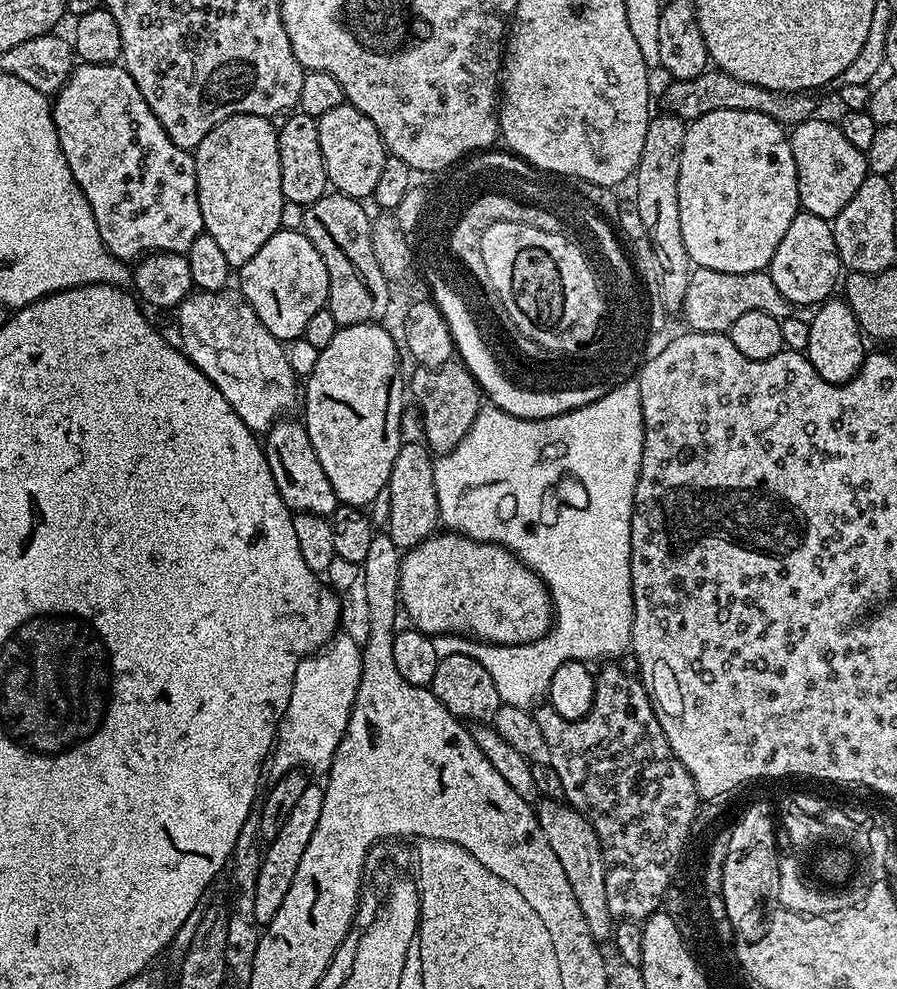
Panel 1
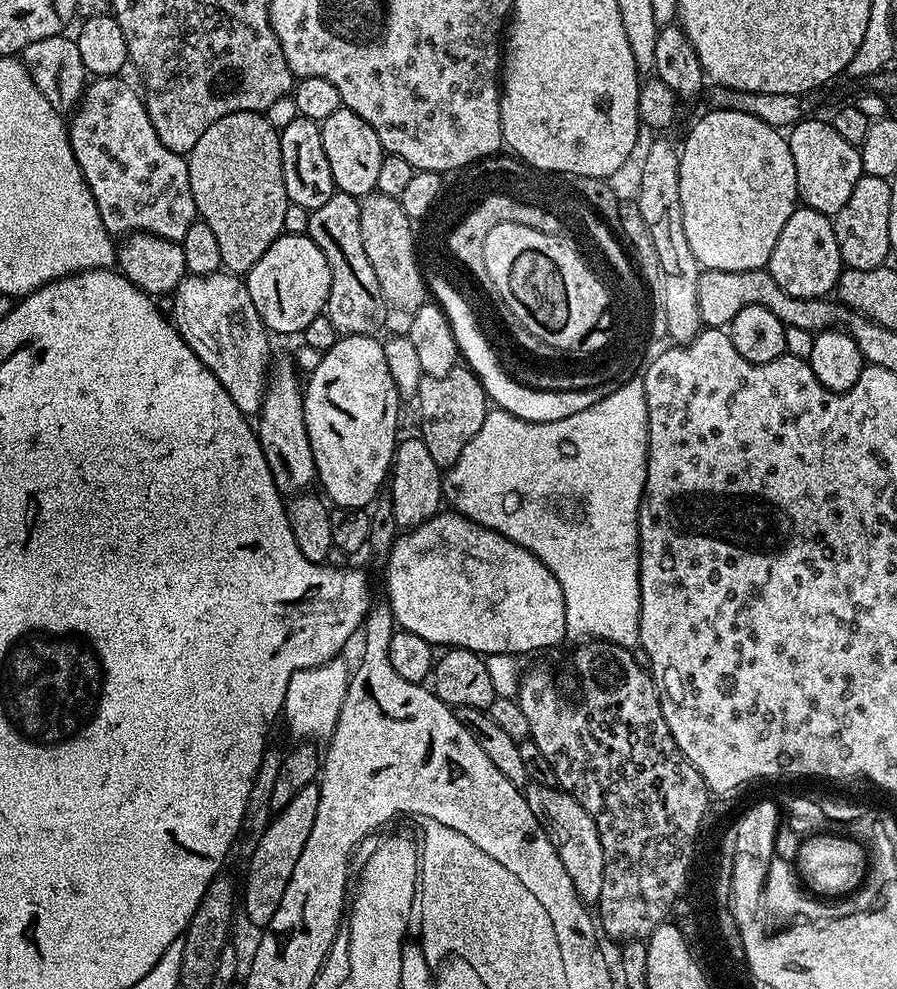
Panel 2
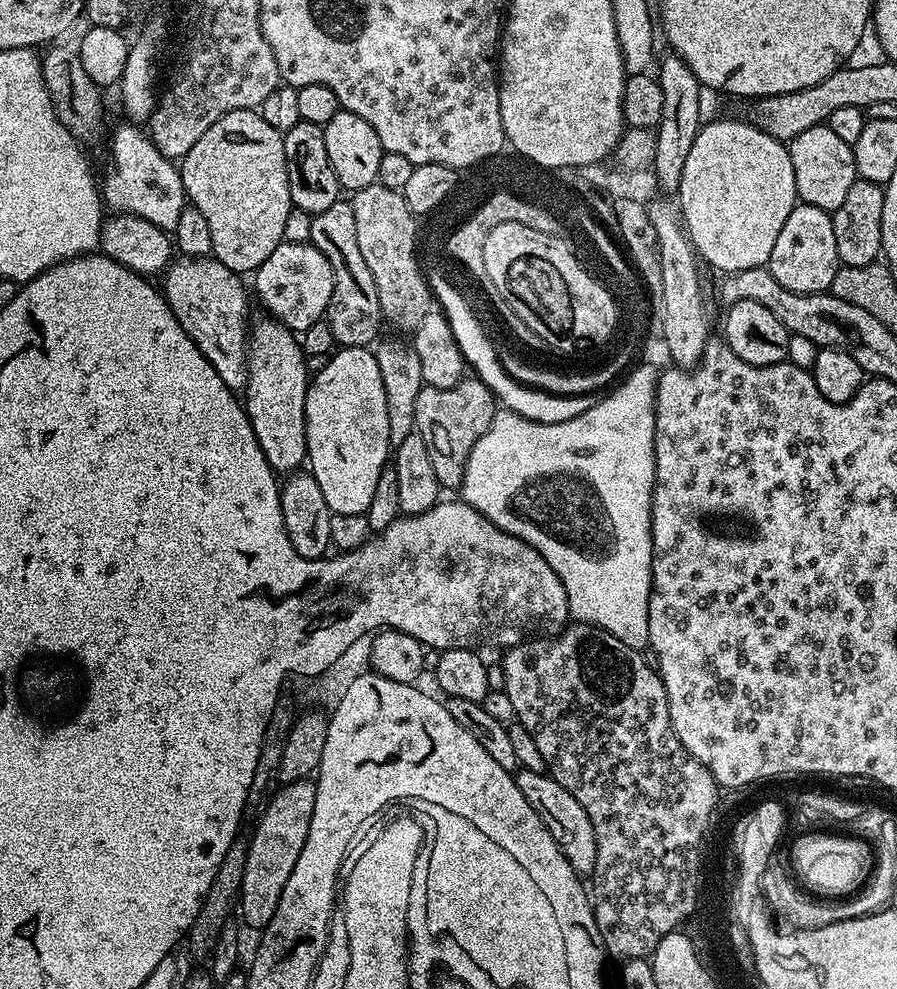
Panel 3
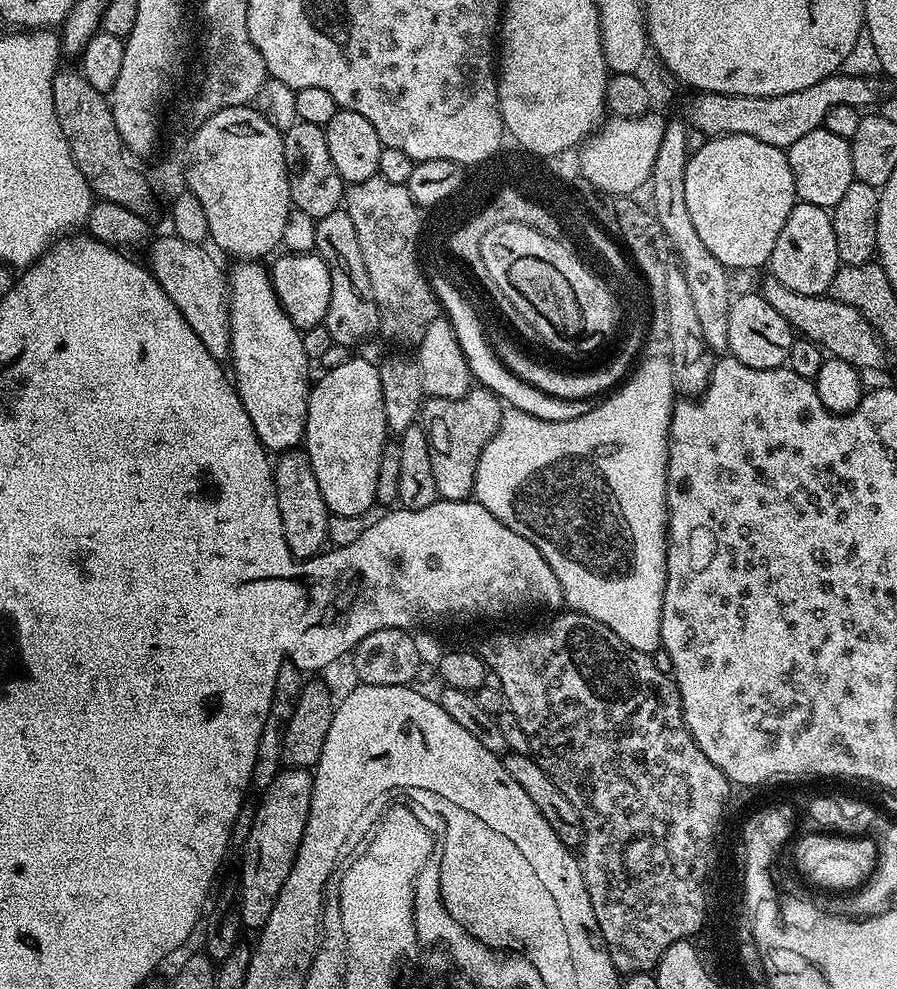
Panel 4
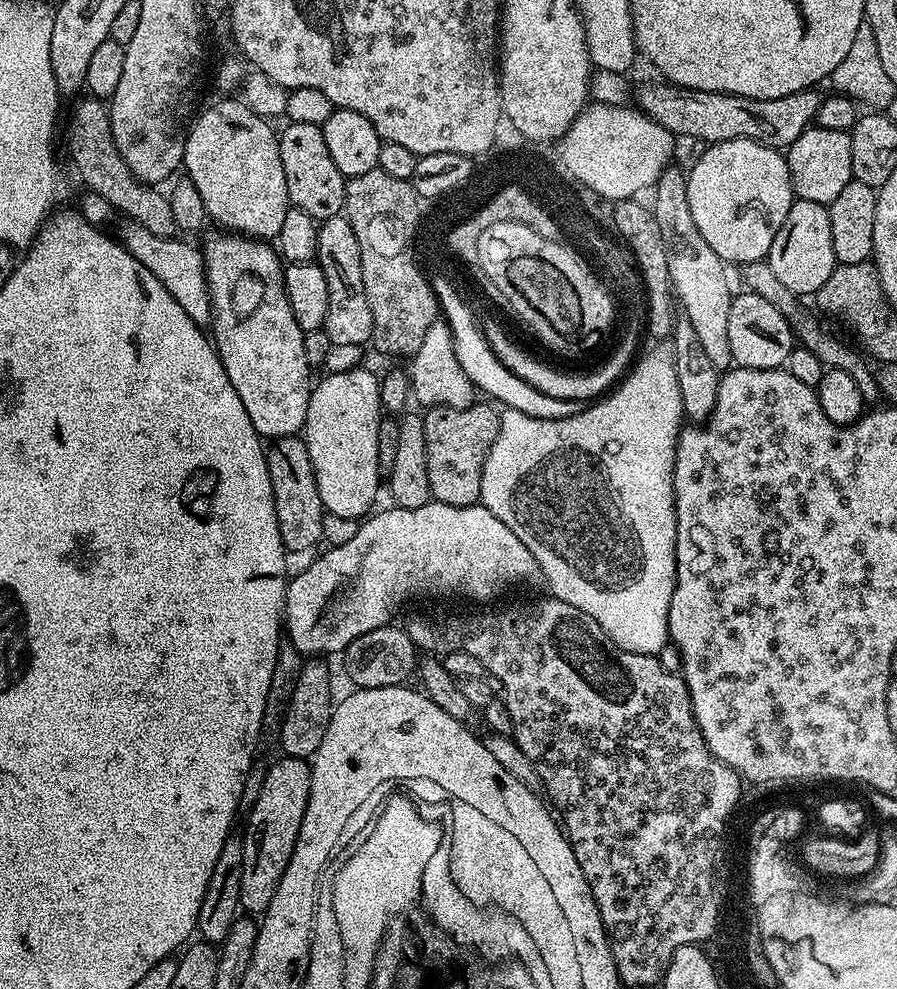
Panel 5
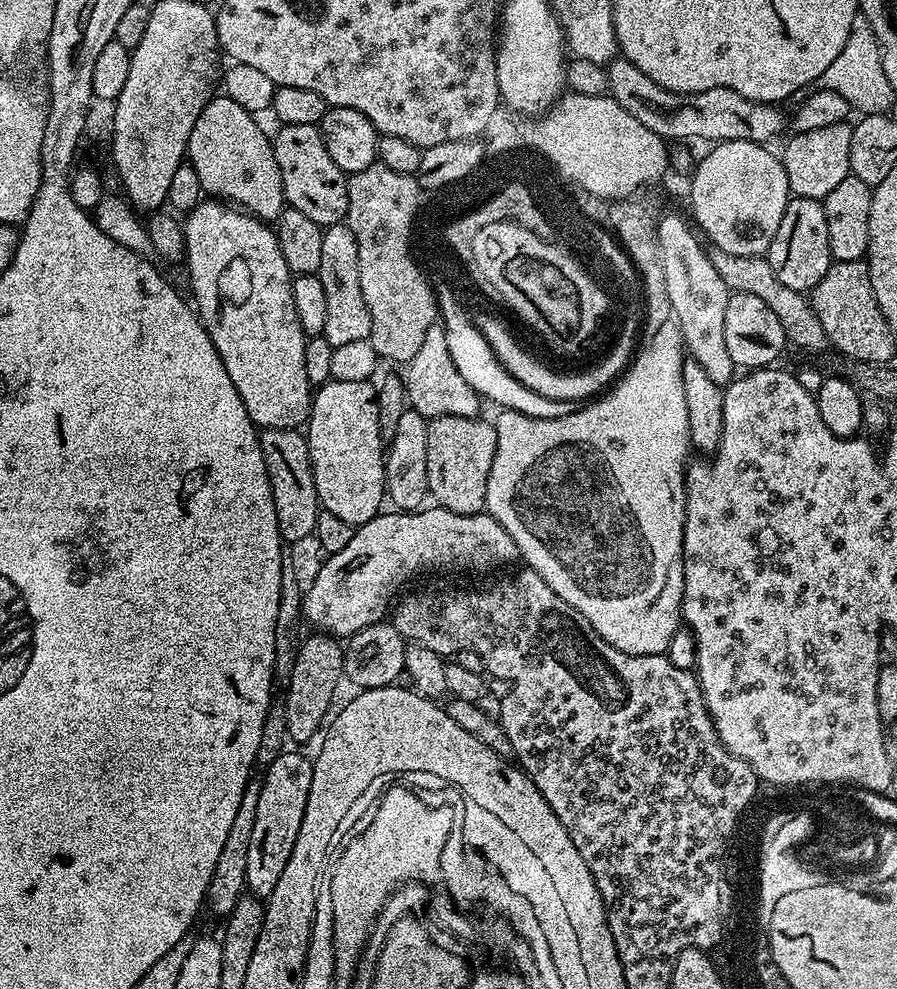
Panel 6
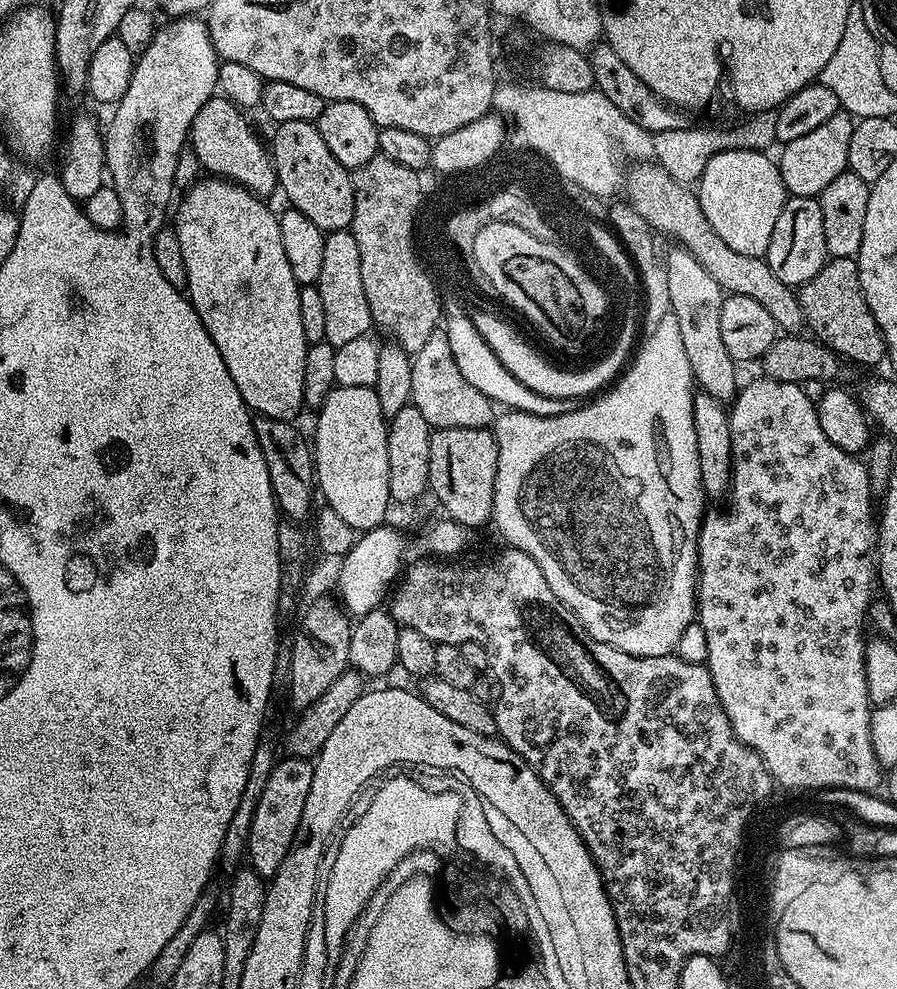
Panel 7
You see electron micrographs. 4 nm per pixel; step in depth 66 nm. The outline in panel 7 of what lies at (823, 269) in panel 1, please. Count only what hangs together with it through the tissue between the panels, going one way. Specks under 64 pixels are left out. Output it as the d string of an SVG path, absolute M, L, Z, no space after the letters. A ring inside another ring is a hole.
M788 196L782 206L782 214L778 214L778 223L774 226L774 234L770 234L770 246L766 261L770 270L782 282L799 286L810 282L818 270L829 259L826 250L826 230L822 230L822 206L814 196Z

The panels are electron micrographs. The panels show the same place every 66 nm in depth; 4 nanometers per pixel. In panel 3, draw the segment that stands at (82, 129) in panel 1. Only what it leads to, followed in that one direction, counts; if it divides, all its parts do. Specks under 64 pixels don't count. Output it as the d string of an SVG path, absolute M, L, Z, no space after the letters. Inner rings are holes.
M123 122L112 132L112 165L108 168L108 173L105 174L104 180L102 176L102 200L111 211L116 214L123 214L125 216L140 216L146 222L154 222L159 228L165 230L175 229L178 217L182 215L182 210L186 207L186 197L184 194L184 187L182 186L182 178L180 177L179 167L173 161L169 160L167 156L160 153L160 148L152 141L151 135L143 127L137 126L132 122Z

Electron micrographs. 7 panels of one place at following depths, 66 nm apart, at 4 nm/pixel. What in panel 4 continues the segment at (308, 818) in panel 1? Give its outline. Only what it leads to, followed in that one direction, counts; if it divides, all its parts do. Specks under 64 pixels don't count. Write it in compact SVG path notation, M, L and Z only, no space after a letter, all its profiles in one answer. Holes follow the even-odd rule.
M285 767L274 782L259 797L254 814L254 824L250 829L250 838L242 849L244 861L240 864L238 879L238 903L240 905L240 922L245 929L263 928L278 894L282 882L290 875L290 866L298 854L302 834L306 830L306 818L310 814L312 797L312 772L306 768Z

